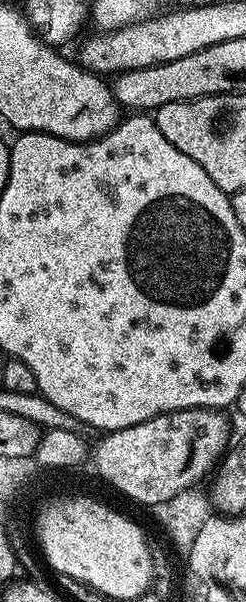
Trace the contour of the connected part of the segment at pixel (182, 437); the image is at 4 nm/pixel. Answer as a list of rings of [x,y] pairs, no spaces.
[[[192,407],[190,409],[184,409],[183,411],[169,411],[163,415],[157,415],[152,417],[148,421],[140,421],[140,425],[132,425],[128,429],[120,429],[119,431],[111,431],[103,434],[100,439],[97,440],[96,446],[92,451],[92,463],[98,466],[98,471],[102,474],[102,479],[106,483],[111,483],[116,490],[122,495],[127,495],[130,499],[135,499],[138,503],[144,503],[144,505],[151,505],[154,502],[165,501],[170,497],[180,493],[181,490],[188,490],[198,485],[202,478],[209,476],[211,472],[215,470],[216,464],[221,460],[224,452],[227,450],[230,439],[230,423],[225,419],[223,412],[218,409],[211,409],[209,407]]]

